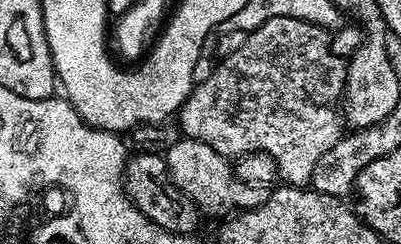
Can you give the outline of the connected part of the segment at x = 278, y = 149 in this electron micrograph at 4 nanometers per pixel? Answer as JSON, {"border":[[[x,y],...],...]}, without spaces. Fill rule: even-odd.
{"border":[[[276,17],[267,19],[263,27],[259,27],[254,33],[248,34],[247,39],[230,57],[225,57],[205,78],[198,80],[194,84],[193,90],[189,92],[189,98],[181,104],[179,118],[181,117],[181,133],[184,136],[207,143],[207,147],[215,147],[219,155],[236,159],[244,157],[246,153],[269,153],[271,159],[275,159],[277,164],[278,178],[289,187],[305,187],[310,184],[312,173],[315,171],[315,165],[322,158],[323,153],[331,150],[335,143],[341,140],[343,136],[343,113],[337,104],[342,104],[343,94],[346,92],[345,71],[346,62],[342,58],[336,57],[329,46],[330,30],[319,27],[315,23],[307,23],[303,19],[291,19],[290,17]]]}

